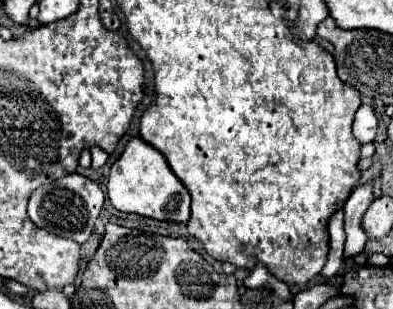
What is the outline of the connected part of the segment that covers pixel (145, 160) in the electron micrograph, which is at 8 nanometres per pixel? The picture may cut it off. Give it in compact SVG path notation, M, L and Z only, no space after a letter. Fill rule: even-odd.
M131 139L123 155L113 163L107 181L107 197L117 211L137 213L159 221L187 223L191 215L191 197L185 185L175 177L175 173L171 173L165 157L151 145L143 143L143 139Z

